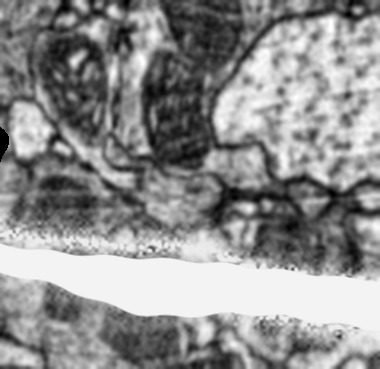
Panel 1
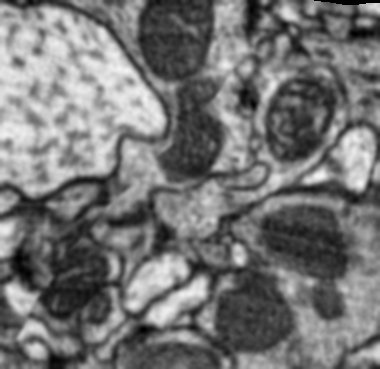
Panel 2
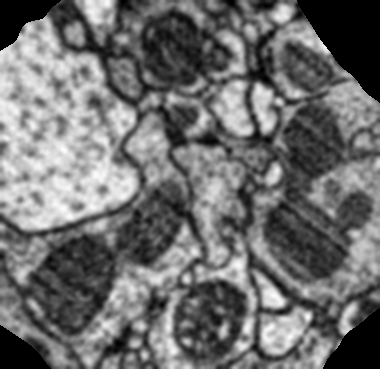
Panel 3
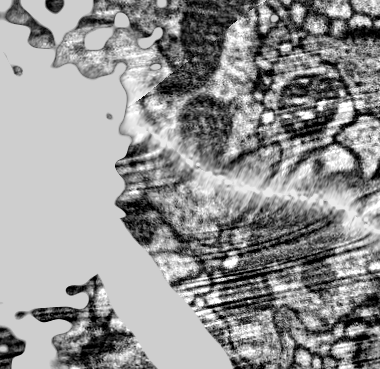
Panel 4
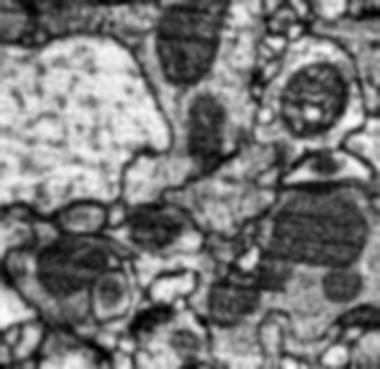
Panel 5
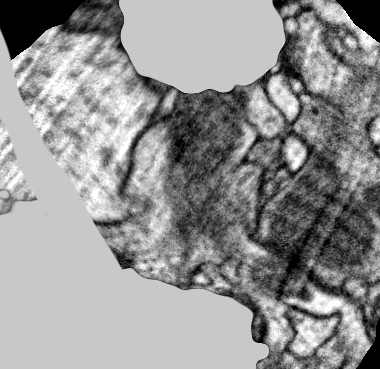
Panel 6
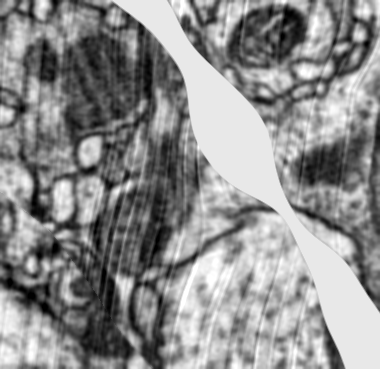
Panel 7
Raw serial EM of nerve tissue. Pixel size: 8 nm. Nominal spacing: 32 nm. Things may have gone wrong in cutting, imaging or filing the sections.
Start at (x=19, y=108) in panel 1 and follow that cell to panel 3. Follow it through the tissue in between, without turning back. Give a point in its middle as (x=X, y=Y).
(x=278, y=332)

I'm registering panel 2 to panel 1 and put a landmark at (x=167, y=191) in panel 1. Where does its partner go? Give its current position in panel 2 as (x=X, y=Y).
(x=197, y=205)

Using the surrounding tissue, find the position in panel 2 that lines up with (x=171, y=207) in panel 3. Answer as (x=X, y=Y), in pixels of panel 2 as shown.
(x=190, y=163)

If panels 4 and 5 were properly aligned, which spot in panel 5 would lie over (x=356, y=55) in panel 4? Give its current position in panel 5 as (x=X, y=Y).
(x=370, y=40)

